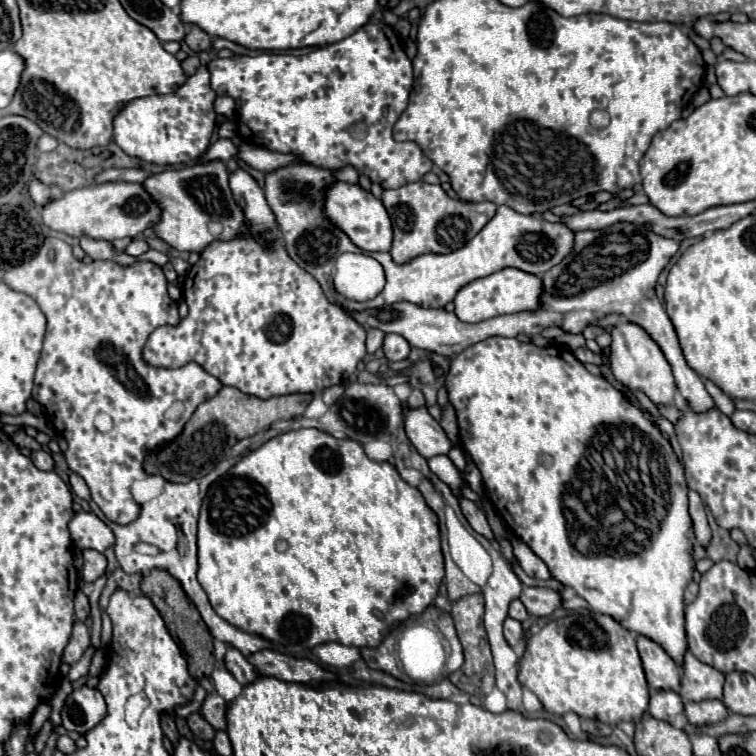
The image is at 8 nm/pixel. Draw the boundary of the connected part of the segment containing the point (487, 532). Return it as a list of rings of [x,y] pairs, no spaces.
[[[460,499],[460,507],[462,507],[462,513],[466,515],[470,527],[476,533],[484,535],[488,541],[494,541],[494,533],[492,533],[488,521],[486,521],[486,515],[482,513],[482,509],[474,501],[468,501],[468,499]]]

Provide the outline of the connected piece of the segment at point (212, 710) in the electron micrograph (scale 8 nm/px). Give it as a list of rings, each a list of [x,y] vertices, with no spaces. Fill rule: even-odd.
[[[210,691],[200,707],[200,715],[216,729],[216,731],[224,731],[226,729],[226,699],[222,699],[218,693]]]

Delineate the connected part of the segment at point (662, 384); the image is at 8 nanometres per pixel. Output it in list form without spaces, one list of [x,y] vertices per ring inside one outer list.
[[[616,323],[610,331],[610,337],[612,337],[610,371],[614,373],[614,377],[626,387],[630,387],[632,391],[642,389],[654,403],[672,405],[676,385],[674,385],[670,363],[666,361],[662,349],[658,349],[658,343],[640,325],[634,323]]]

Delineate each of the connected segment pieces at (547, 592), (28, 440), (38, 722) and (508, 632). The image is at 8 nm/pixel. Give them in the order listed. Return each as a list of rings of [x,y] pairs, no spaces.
[[[526,587],[520,593],[520,601],[532,617],[544,617],[560,605],[562,597],[558,591],[552,591],[548,587]]]
[[[20,431],[20,433],[16,433],[14,437],[14,443],[18,445],[18,447],[28,447],[28,449],[40,449],[40,443],[34,439],[34,437],[30,437],[30,435],[26,435],[24,431]]]
[[[40,703],[38,709],[34,711],[34,719],[32,719],[30,735],[36,735],[48,717],[50,717],[50,705],[48,705],[48,703]]]
[[[506,617],[506,621],[504,621],[504,637],[512,647],[516,647],[518,641],[522,639],[522,625],[518,621],[514,621],[512,617]]]

